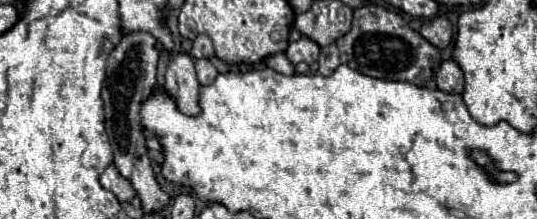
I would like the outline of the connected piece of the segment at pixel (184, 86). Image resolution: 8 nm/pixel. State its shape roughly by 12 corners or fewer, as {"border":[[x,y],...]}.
{"border":[[172,54],[166,90],[184,114],[200,112],[194,58]]}

